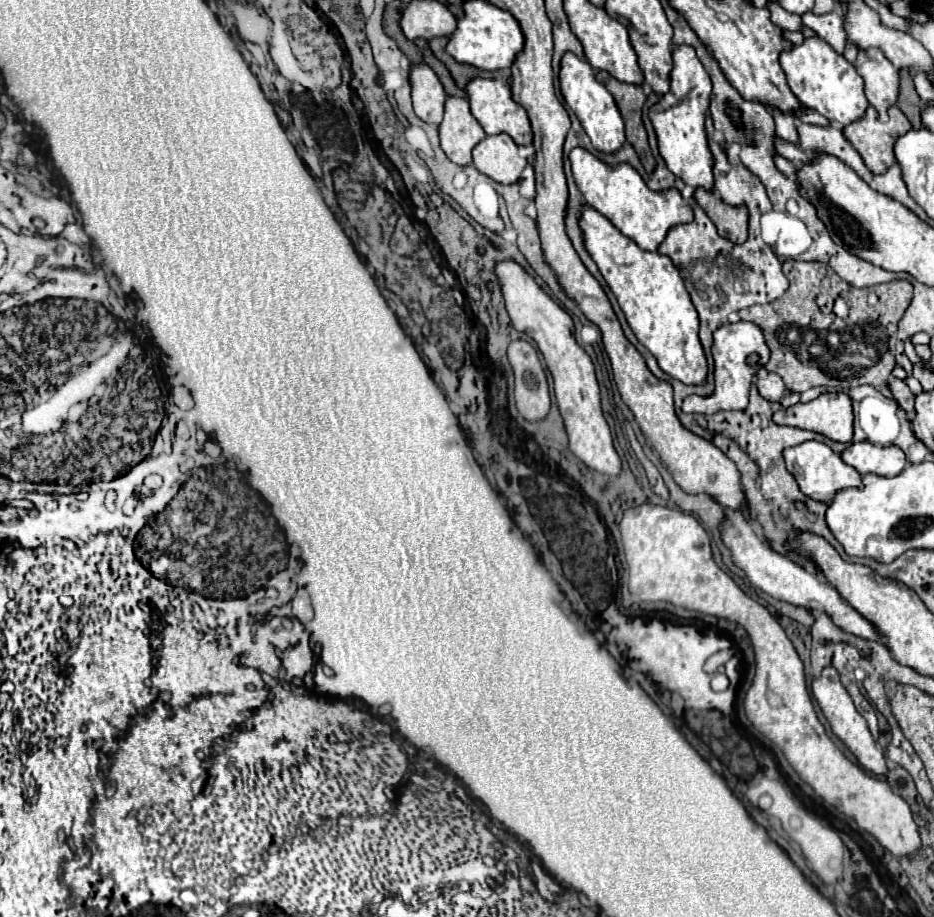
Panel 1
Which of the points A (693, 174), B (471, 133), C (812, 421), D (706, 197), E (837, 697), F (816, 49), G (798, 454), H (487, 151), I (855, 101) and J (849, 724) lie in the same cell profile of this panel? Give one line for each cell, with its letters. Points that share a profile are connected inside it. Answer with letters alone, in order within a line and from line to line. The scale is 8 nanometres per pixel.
A
B
C
D
E J
F I
G
H

